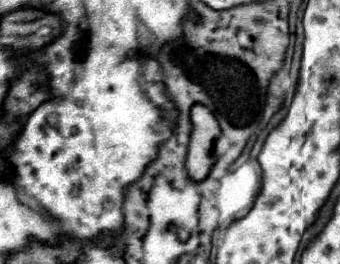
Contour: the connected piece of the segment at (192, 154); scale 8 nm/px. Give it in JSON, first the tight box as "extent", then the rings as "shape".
{"extent":[186,105,220,181],"shape":[[[204,105],[192,107],[192,135],[186,156],[186,171],[192,181],[202,181],[214,165],[214,141],[220,135],[216,117]]]}

